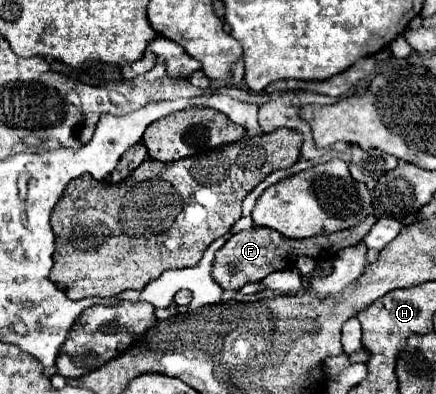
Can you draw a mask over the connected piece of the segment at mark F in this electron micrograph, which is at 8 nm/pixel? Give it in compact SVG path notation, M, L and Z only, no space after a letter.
M367 217L359 225L347 229L347 231L335 231L329 235L317 235L317 237L309 237L309 239L289 239L267 227L253 227L249 231L239 231L239 233L231 235L231 239L215 253L213 279L223 289L241 289L247 283L261 281L263 277L267 277L273 271L293 267L295 259L301 255L313 257L317 261L333 259L341 249L357 245L369 233L373 223L375 223L375 217Z

